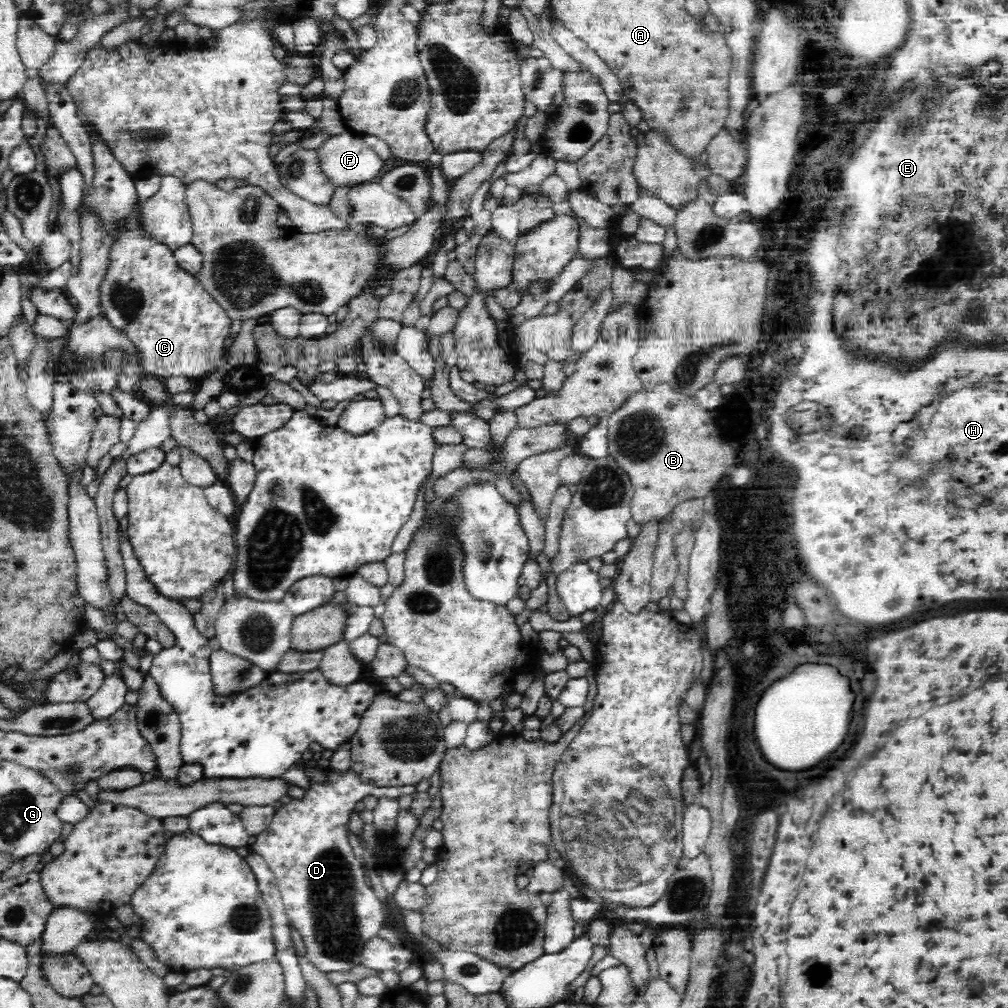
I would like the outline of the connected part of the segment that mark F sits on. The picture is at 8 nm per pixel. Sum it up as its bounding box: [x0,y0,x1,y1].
[317,130,384,187]

